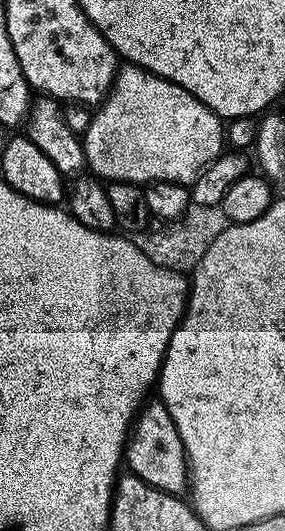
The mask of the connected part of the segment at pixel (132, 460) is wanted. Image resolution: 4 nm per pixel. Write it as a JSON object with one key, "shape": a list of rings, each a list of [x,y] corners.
{"shape":[[[160,401],[146,402],[138,410],[125,445],[123,459],[132,474],[138,475],[155,489],[180,496],[183,492],[181,490],[190,486],[185,446],[179,437],[179,429],[175,429],[175,421],[171,421],[171,413],[167,413],[164,403]]]}

